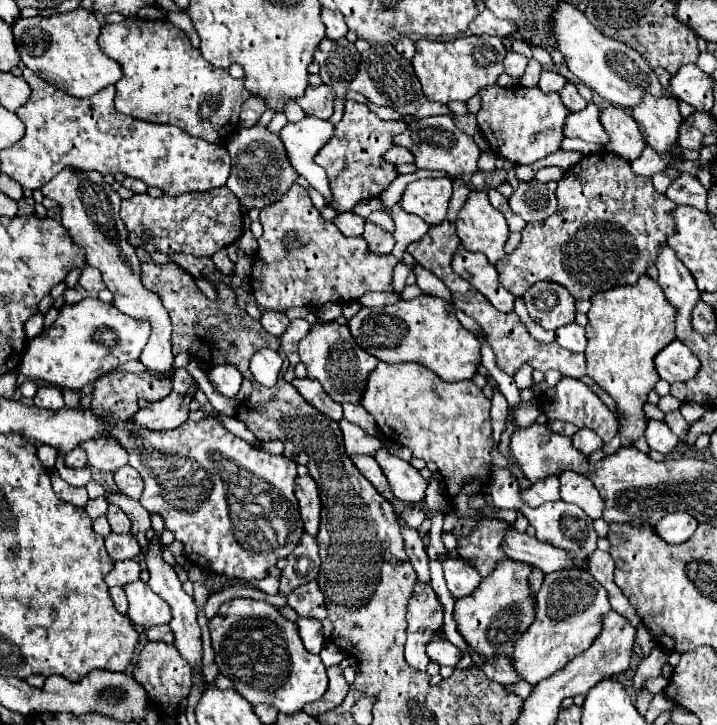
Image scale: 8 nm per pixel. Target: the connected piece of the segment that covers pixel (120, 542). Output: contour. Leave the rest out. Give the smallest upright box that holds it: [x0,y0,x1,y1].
[105,533,141,561]

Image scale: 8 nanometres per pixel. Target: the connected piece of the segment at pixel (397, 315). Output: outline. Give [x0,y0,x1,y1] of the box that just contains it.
[349,295,481,383]

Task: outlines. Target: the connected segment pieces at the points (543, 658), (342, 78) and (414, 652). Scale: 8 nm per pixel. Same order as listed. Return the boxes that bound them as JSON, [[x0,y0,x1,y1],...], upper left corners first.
[[511,569,611,685],[313,39,361,123],[405,585,443,669]]

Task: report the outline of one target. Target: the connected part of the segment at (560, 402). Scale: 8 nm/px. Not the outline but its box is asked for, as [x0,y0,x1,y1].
[541,377,619,443]

